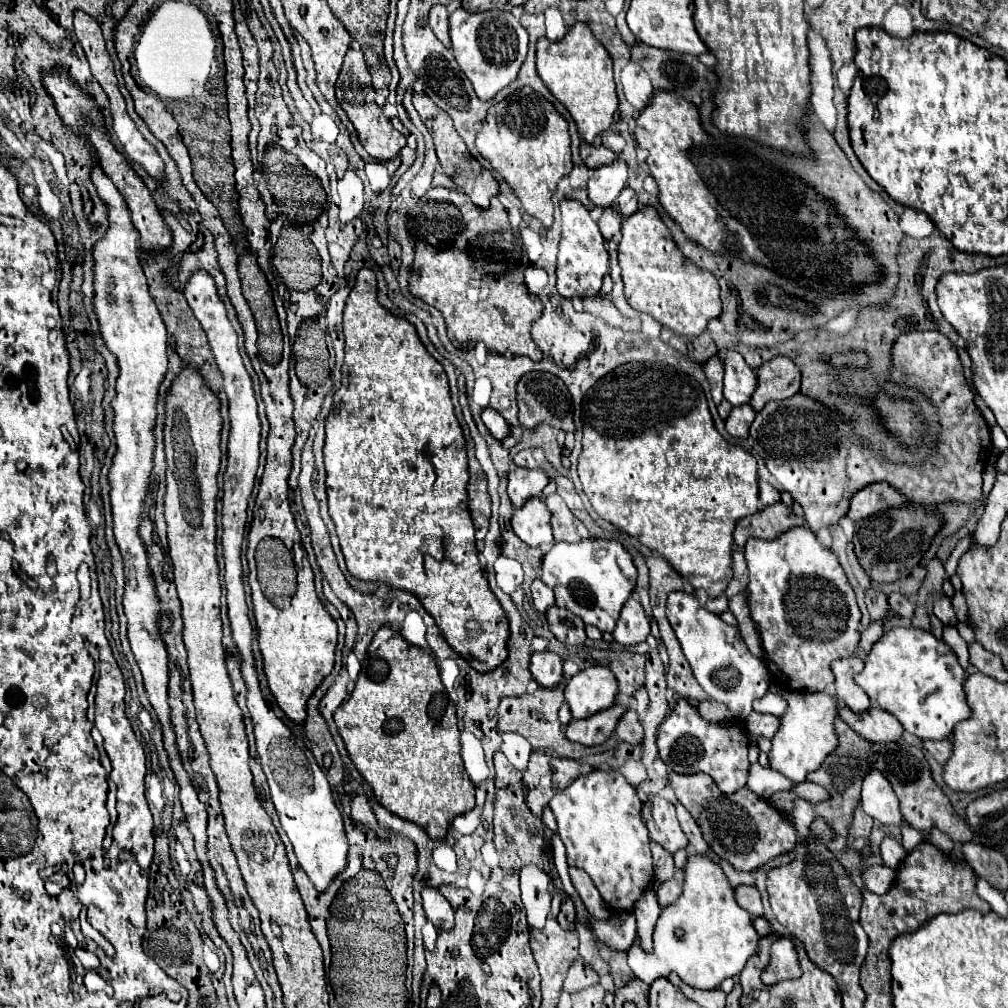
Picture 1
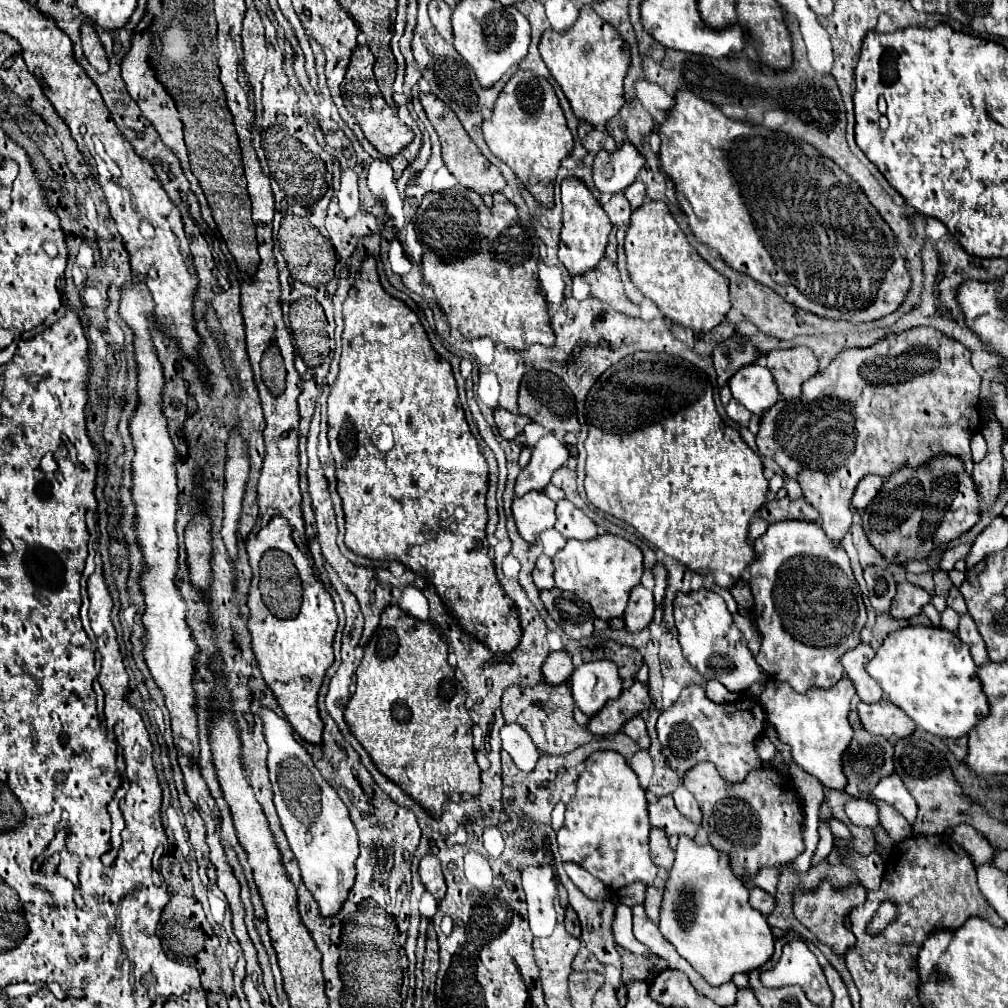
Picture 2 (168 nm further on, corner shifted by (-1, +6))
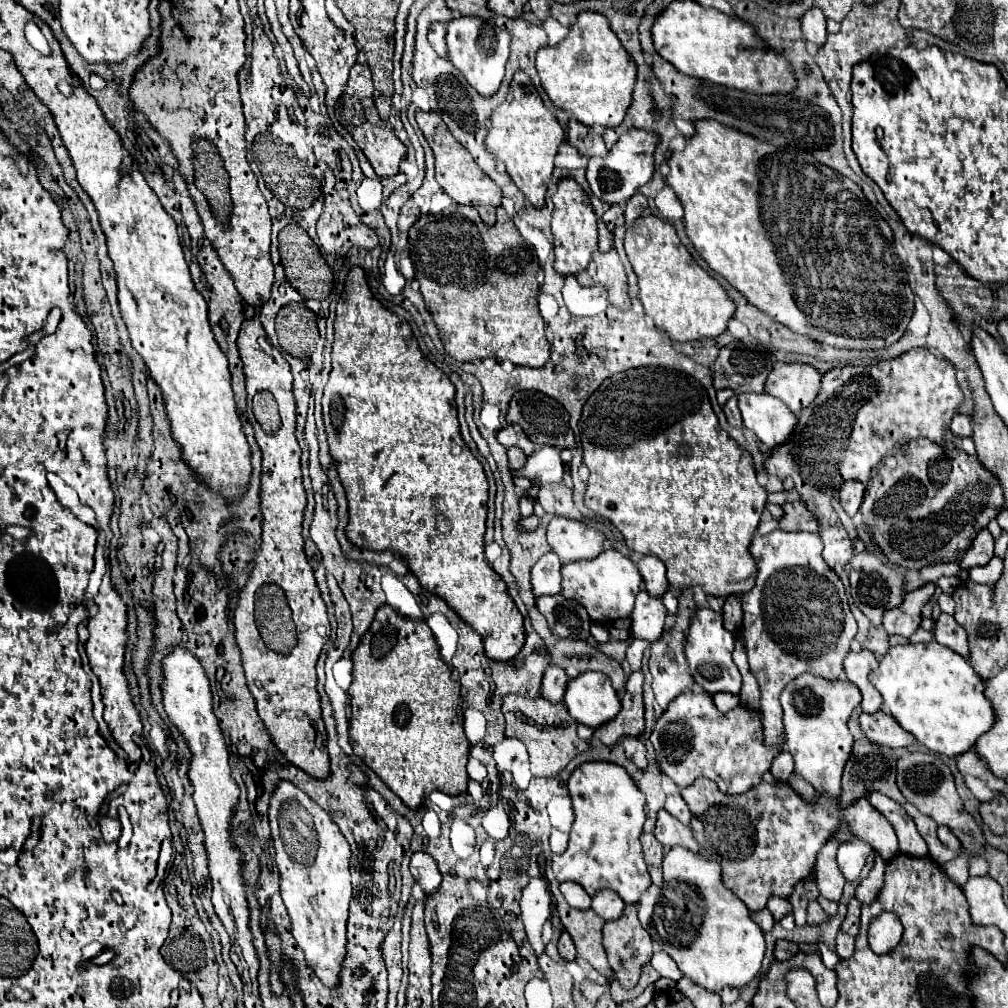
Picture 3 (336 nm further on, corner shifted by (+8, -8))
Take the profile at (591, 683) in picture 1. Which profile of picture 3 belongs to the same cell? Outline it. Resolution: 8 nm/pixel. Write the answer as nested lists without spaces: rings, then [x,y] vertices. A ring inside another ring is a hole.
[[[587,671],[577,679],[571,679],[563,703],[577,723],[593,729],[613,719],[621,709],[611,681],[597,671]]]

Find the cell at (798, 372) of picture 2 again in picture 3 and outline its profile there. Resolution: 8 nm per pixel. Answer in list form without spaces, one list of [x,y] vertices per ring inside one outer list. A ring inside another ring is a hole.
[[[777,361],[765,383],[765,393],[781,399],[795,415],[805,409],[817,395],[819,373],[805,363]]]

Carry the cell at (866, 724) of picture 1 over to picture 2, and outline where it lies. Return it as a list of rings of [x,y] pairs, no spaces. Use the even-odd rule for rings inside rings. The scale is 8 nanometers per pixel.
[[[878,701],[878,703],[872,703],[872,705],[858,703],[858,715],[860,715],[860,721],[862,721],[864,729],[868,729],[868,733],[876,733],[876,735],[882,735],[886,739],[908,737],[916,729],[916,723],[904,711],[900,711],[896,705],[892,705],[890,701]]]

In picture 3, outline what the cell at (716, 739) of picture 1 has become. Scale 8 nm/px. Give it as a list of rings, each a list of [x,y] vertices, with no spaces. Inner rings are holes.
[[[691,691],[677,695],[669,703],[665,713],[657,719],[657,723],[653,727],[651,743],[655,747],[657,765],[669,779],[675,781],[675,785],[679,785],[683,789],[683,787],[691,785],[697,777],[707,777],[719,787],[719,791],[723,791],[727,795],[743,793],[749,787],[755,787],[757,783],[761,783],[761,775],[765,771],[769,771],[773,757],[779,753],[777,749],[767,749],[763,745],[763,727],[761,727],[761,719],[759,719],[757,711],[749,711],[749,709],[737,705],[729,713],[719,713],[707,693],[695,695]]]

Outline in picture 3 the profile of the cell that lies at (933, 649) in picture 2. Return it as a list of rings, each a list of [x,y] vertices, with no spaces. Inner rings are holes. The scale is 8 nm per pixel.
[[[937,641],[931,643],[919,643],[919,645],[895,645],[887,651],[887,655],[881,659],[879,667],[871,671],[869,681],[875,689],[881,691],[883,697],[883,709],[893,715],[893,719],[911,735],[915,735],[917,741],[921,741],[925,747],[929,747],[935,753],[957,757],[965,751],[969,751],[975,741],[995,723],[995,713],[991,703],[983,695],[983,681],[973,671],[969,661],[965,661],[959,653],[939,645]]]

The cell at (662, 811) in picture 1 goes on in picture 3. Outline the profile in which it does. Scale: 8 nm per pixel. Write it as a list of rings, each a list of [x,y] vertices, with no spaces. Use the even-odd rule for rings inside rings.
[[[661,809],[657,813],[657,825],[655,825],[653,833],[661,841],[661,845],[681,845],[693,853],[699,851],[699,845],[693,839],[691,829],[687,825],[683,825],[681,821],[677,821],[675,817],[671,817],[665,809]]]

